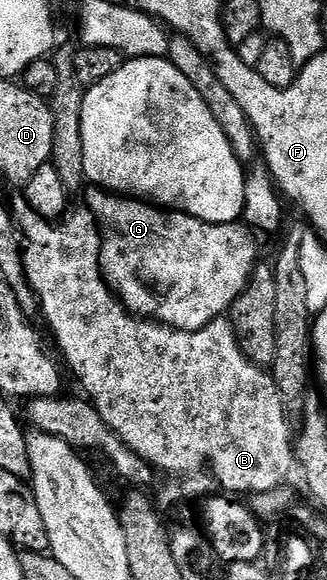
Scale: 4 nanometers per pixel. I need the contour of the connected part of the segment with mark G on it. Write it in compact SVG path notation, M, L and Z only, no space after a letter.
M97 187L87 188L85 193L85 208L98 220L102 231L102 278L131 313L184 331L196 331L217 317L229 314L259 260L258 237L253 229L245 223L204 223L187 213L167 211L153 203Z

